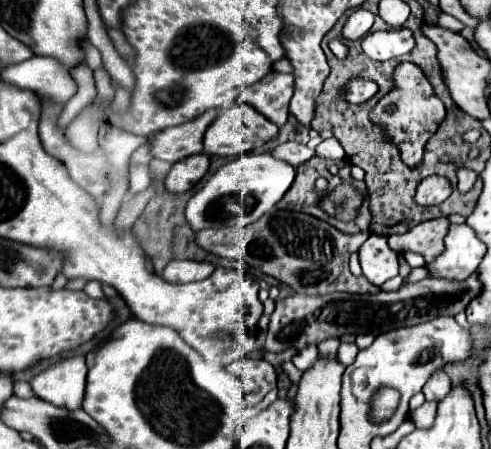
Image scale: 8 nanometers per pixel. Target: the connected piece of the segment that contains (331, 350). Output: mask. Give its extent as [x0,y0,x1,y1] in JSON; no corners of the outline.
[317,338,339,354]

